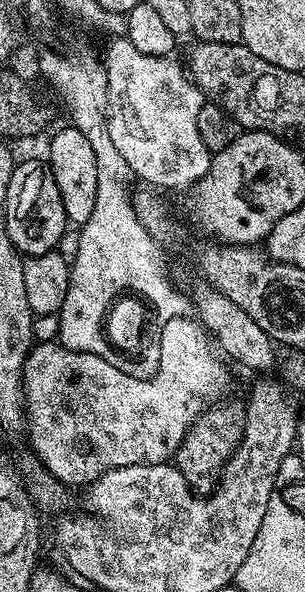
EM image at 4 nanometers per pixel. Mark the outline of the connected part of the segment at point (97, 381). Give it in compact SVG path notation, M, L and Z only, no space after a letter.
M189 314L176 316L167 322L161 339L161 362L157 373L148 380L135 378L122 369L111 366L111 362L99 358L99 354L71 350L60 342L52 343L37 342L29 349L29 357L23 366L23 416L27 421L27 428L29 424L32 451L44 462L47 471L66 486L87 486L113 468L172 461L187 430L198 416L210 404L216 404L228 393L225 392L229 388L226 361L219 355L205 325Z

